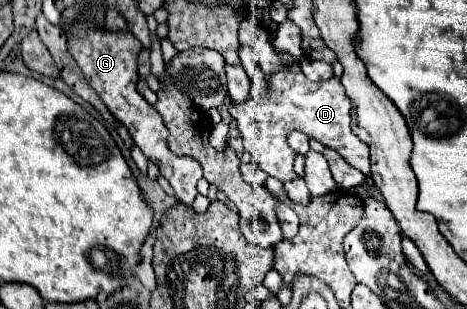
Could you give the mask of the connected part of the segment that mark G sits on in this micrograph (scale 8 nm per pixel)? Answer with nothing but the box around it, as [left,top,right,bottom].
[67,21,203,207]

